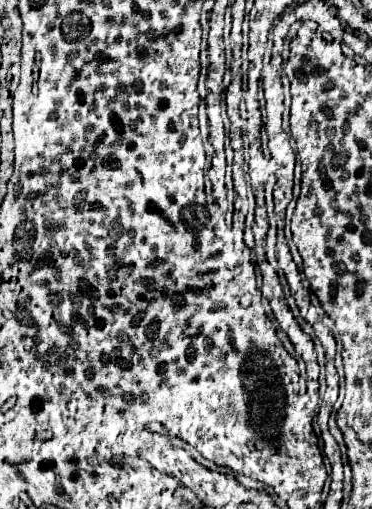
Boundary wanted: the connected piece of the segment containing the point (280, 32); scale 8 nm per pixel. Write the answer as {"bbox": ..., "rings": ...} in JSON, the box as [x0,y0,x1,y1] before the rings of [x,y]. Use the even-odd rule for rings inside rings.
{"bbox":[273,24,290,50],"rings":[[[284,24],[274,27],[273,29],[273,50],[282,50],[284,46],[284,40],[286,38],[286,34],[288,34],[290,25]]]}

